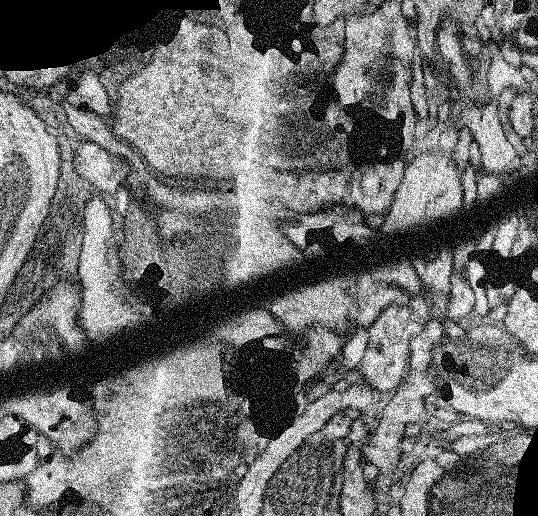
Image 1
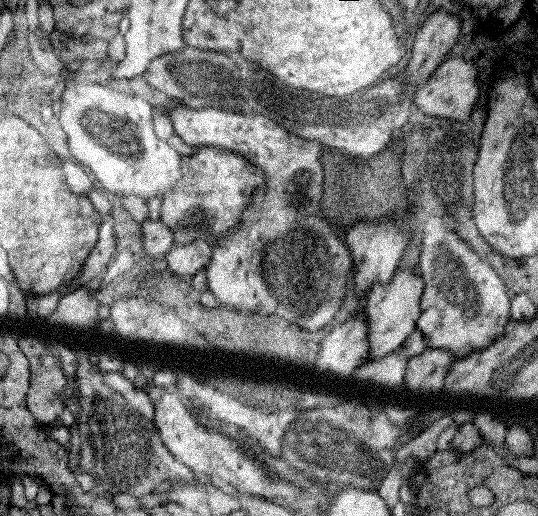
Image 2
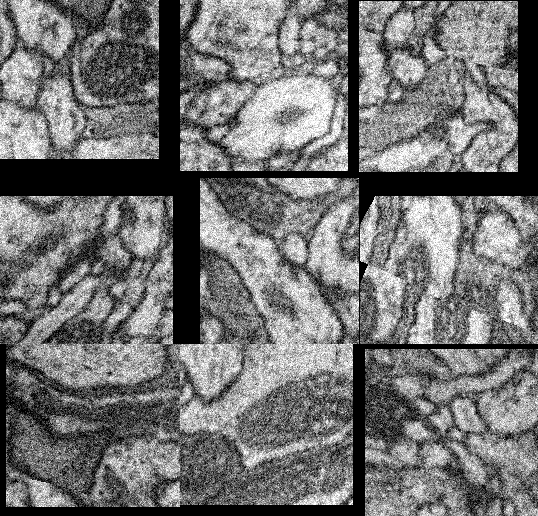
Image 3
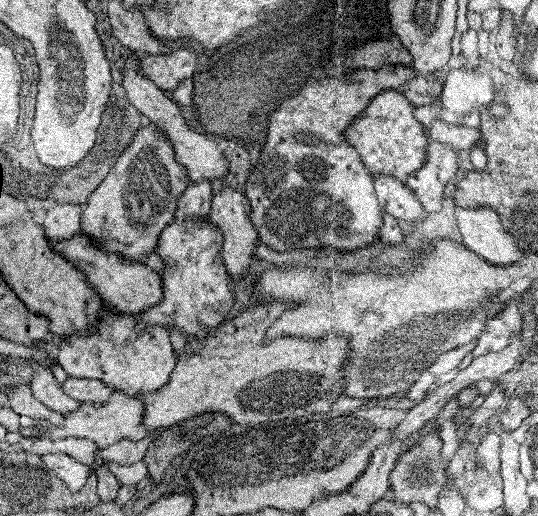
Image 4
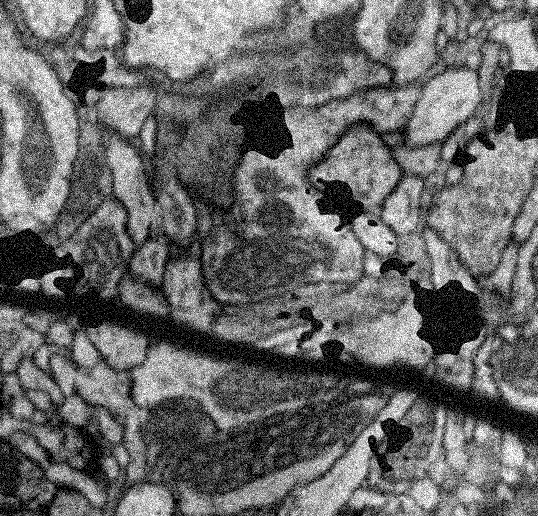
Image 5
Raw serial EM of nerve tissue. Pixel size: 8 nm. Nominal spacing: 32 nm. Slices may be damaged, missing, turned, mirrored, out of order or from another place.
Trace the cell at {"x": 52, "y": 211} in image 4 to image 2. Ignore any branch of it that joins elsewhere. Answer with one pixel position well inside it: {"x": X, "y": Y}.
{"x": 521, "y": 307}

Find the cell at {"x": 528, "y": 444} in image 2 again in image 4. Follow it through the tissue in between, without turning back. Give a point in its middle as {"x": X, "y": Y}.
{"x": 76, "y": 475}

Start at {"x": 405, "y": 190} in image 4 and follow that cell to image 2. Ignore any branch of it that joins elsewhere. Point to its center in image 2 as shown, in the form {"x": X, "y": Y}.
{"x": 189, "y": 260}

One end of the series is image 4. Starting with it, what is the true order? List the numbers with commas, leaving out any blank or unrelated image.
4, 5, 1, 3, 2

